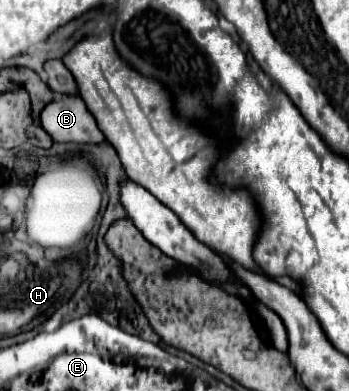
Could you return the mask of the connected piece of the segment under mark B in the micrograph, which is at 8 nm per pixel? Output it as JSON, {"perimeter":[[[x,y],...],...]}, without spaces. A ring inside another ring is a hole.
{"perimeter":[[[59,95],[47,103],[41,111],[41,125],[53,137],[53,141],[75,141],[75,143],[101,143],[103,133],[99,131],[95,117],[77,95]]]}

